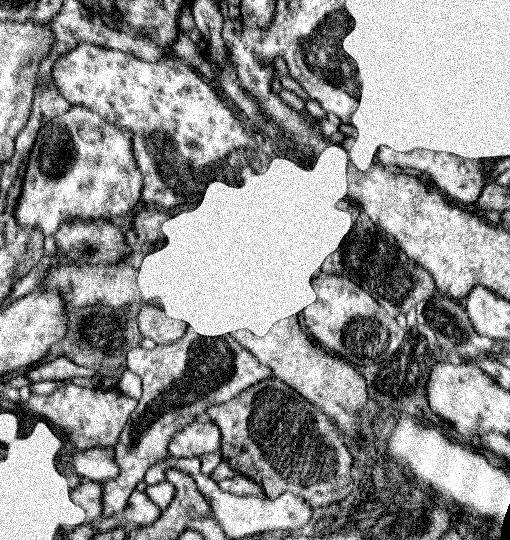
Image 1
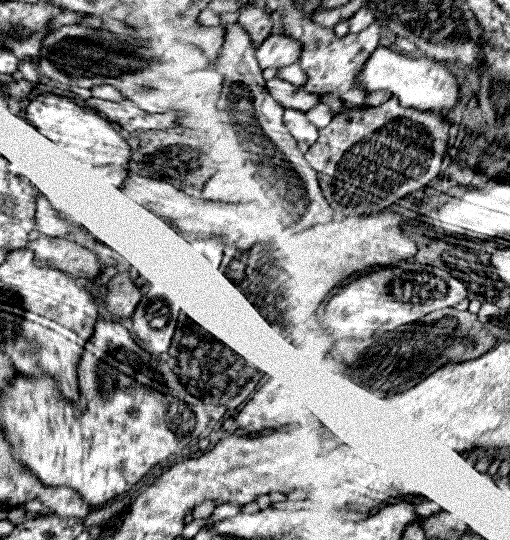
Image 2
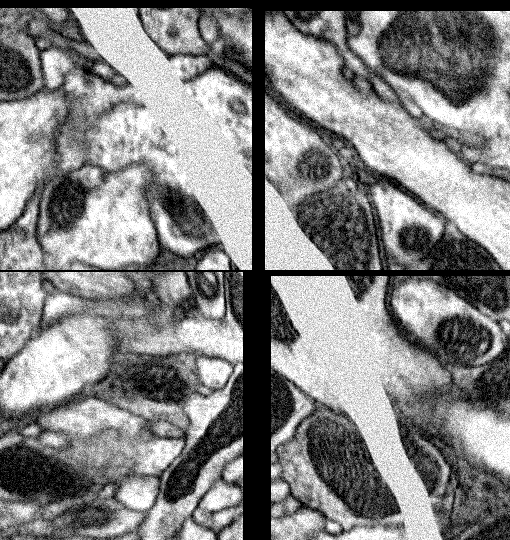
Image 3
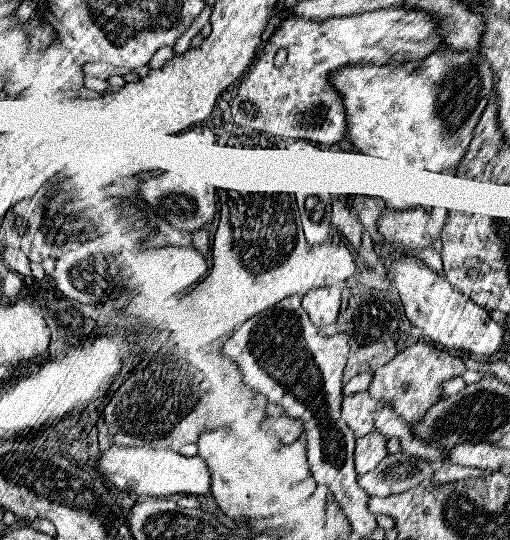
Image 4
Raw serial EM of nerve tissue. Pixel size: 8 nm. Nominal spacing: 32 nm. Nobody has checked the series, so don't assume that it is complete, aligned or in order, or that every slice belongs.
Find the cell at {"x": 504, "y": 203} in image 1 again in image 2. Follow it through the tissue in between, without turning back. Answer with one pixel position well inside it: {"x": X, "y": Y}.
{"x": 446, "y": 525}

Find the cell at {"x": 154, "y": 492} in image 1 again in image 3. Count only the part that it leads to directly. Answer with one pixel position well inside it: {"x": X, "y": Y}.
{"x": 221, "y": 519}

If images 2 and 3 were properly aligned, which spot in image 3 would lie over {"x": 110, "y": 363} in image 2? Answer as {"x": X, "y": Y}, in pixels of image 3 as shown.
{"x": 175, "y": 214}

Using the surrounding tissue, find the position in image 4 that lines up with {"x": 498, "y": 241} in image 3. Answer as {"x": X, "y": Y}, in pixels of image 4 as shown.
{"x": 41, "y": 164}

